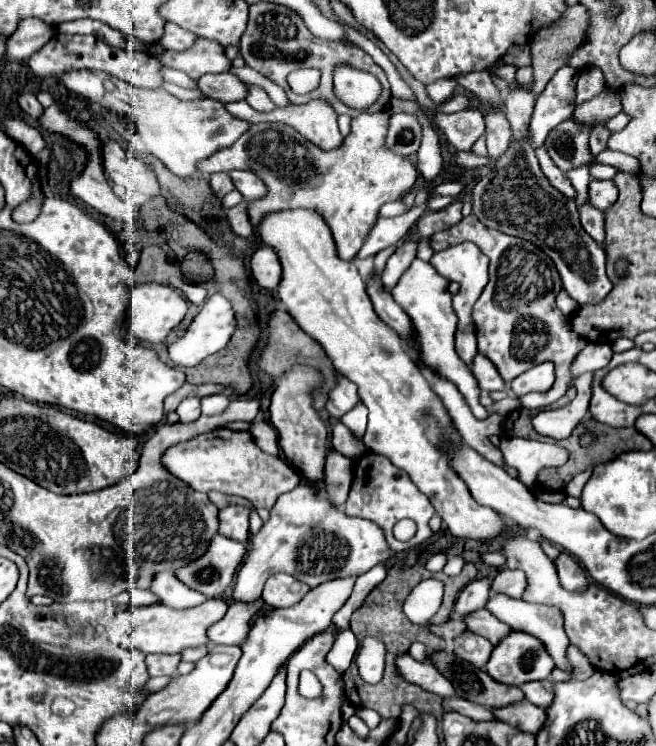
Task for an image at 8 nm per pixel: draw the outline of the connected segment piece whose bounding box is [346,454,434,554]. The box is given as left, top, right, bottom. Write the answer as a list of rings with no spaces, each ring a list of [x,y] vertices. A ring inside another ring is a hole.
[[[366,454],[354,464],[354,482],[352,482],[348,500],[346,500],[346,514],[360,516],[360,518],[366,518],[366,520],[372,520],[374,524],[378,524],[384,530],[390,550],[396,554],[416,548],[418,544],[426,542],[432,536],[428,520],[434,516],[434,506],[430,504],[430,500],[416,488],[416,484],[408,478],[408,474],[404,474],[404,470],[392,466],[392,462],[388,462],[388,458],[382,458],[376,454]],[[402,518],[410,518],[418,526],[414,538],[410,538],[408,542],[398,542],[392,536],[394,524]]]

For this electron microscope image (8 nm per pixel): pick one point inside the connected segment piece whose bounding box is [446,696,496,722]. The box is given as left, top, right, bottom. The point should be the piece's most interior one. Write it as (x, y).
(475, 711)

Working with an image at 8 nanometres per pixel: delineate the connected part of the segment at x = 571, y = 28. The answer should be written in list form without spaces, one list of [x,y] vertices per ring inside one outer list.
[[[576,4],[572,8],[568,8],[568,12],[556,22],[552,24],[550,28],[544,28],[540,30],[532,44],[530,44],[530,50],[532,50],[532,68],[534,68],[534,86],[532,86],[532,92],[534,94],[540,94],[544,90],[544,86],[548,84],[548,80],[554,76],[554,72],[558,68],[562,68],[566,64],[566,60],[577,50],[585,40],[585,31],[589,24],[590,15],[587,9],[581,5]]]

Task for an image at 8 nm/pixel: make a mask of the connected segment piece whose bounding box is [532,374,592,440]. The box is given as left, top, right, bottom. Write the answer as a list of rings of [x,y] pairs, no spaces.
[[[582,374],[574,378],[574,388],[578,394],[568,406],[556,410],[542,410],[532,418],[532,424],[538,434],[554,440],[562,440],[572,434],[576,424],[588,412],[588,402],[592,396],[592,374]]]

